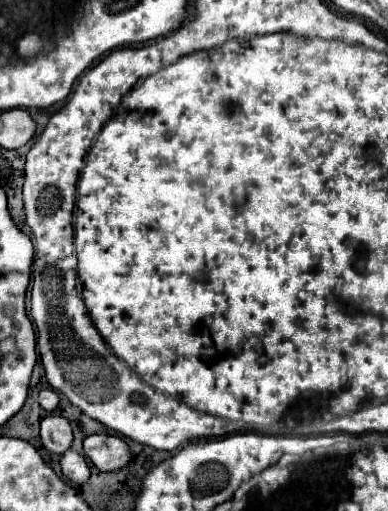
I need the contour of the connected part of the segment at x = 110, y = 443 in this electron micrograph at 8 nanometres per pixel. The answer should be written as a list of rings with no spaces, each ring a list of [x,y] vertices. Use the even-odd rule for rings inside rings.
[[[90,435],[84,439],[84,455],[100,471],[118,471],[130,463],[130,449],[122,437]]]

